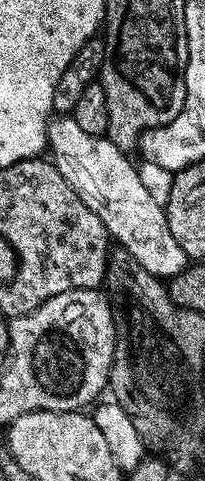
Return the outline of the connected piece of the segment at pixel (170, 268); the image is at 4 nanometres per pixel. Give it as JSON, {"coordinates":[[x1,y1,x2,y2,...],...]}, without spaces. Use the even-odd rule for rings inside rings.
{"coordinates":[[55,116,48,121,47,144,50,161,55,163,57,172,65,176,69,188,73,188,77,196,81,196,85,208,89,208,99,217,101,224,105,224,108,235,114,241,116,238,119,241,116,243,122,249,128,250,137,260,137,264,141,264,141,268,145,268,154,278,160,280,169,280,175,274,187,269,189,259,181,244,173,240,173,232,169,232,165,207,157,204,153,196,149,196,149,191,141,185,138,165,134,161,131,163,127,159,130,157,124,151,119,150,105,136,89,136,89,132,84,132,77,125,77,120,73,120,70,116]]}

